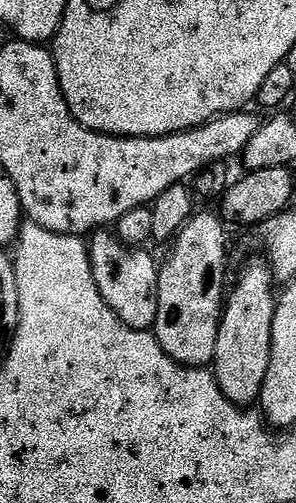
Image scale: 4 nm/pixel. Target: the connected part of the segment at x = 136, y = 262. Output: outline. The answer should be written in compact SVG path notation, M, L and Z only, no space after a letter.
M105 228L98 229L88 239L87 245L95 284L103 300L115 312L115 316L124 326L152 331L157 325L159 312L159 292L157 291L159 262L145 251L147 249L125 245L116 233Z

